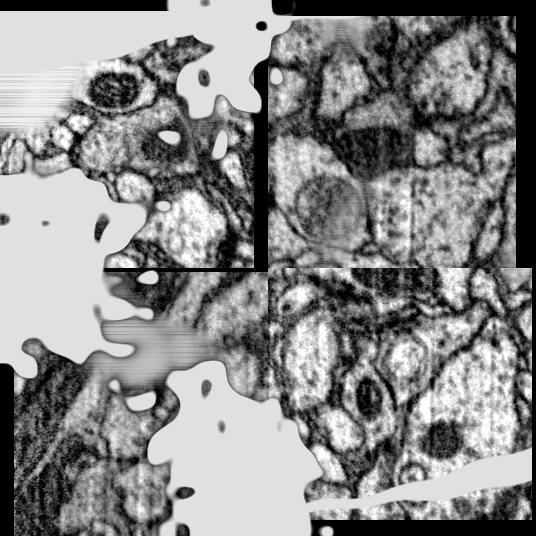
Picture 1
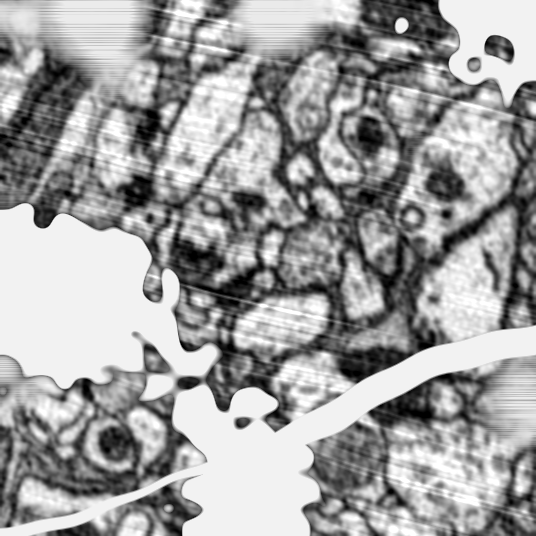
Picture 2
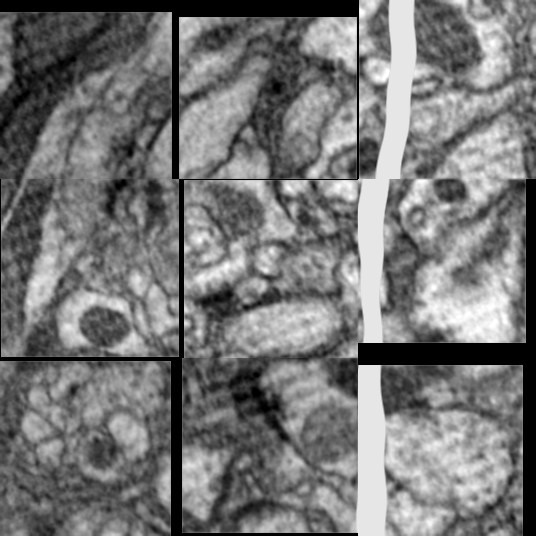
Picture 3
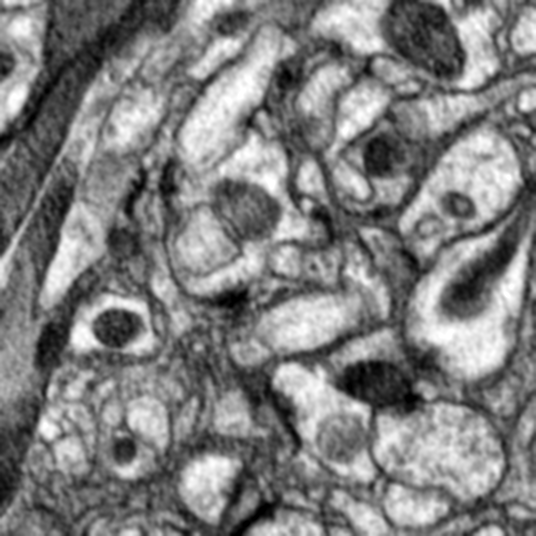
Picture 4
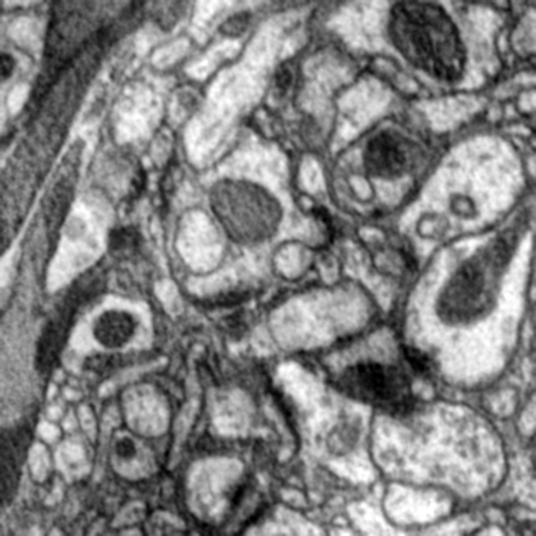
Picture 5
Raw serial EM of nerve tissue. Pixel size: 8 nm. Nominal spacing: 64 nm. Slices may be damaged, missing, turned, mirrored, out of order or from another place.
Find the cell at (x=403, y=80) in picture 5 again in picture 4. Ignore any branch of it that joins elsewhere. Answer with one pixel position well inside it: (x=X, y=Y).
(x=411, y=88)

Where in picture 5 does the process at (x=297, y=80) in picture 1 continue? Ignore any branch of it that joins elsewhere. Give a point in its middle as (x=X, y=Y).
(x=312, y=321)

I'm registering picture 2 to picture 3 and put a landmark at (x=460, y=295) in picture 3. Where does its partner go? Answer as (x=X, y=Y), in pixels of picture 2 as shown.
(x=454, y=299)

